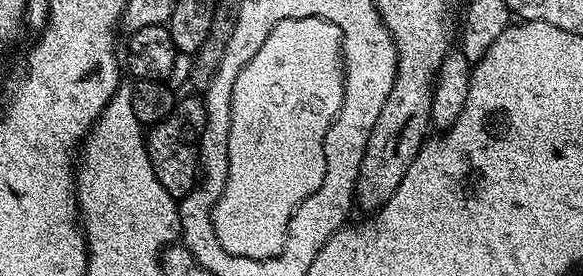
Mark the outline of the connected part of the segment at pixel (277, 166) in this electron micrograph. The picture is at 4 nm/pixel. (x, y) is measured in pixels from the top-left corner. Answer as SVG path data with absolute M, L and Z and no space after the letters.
M309 16L308 18L288 18L279 20L274 29L264 38L264 46L256 50L256 55L251 60L241 65L236 78L236 86L232 86L232 130L228 138L228 182L224 186L224 194L214 207L214 225L216 226L216 238L220 238L220 246L228 250L228 254L236 254L240 258L252 258L253 260L267 260L282 253L286 244L286 235L292 214L316 190L320 190L320 182L324 182L324 138L328 130L338 119L338 112L342 108L344 98L344 61L342 59L342 31L332 22L324 18Z

